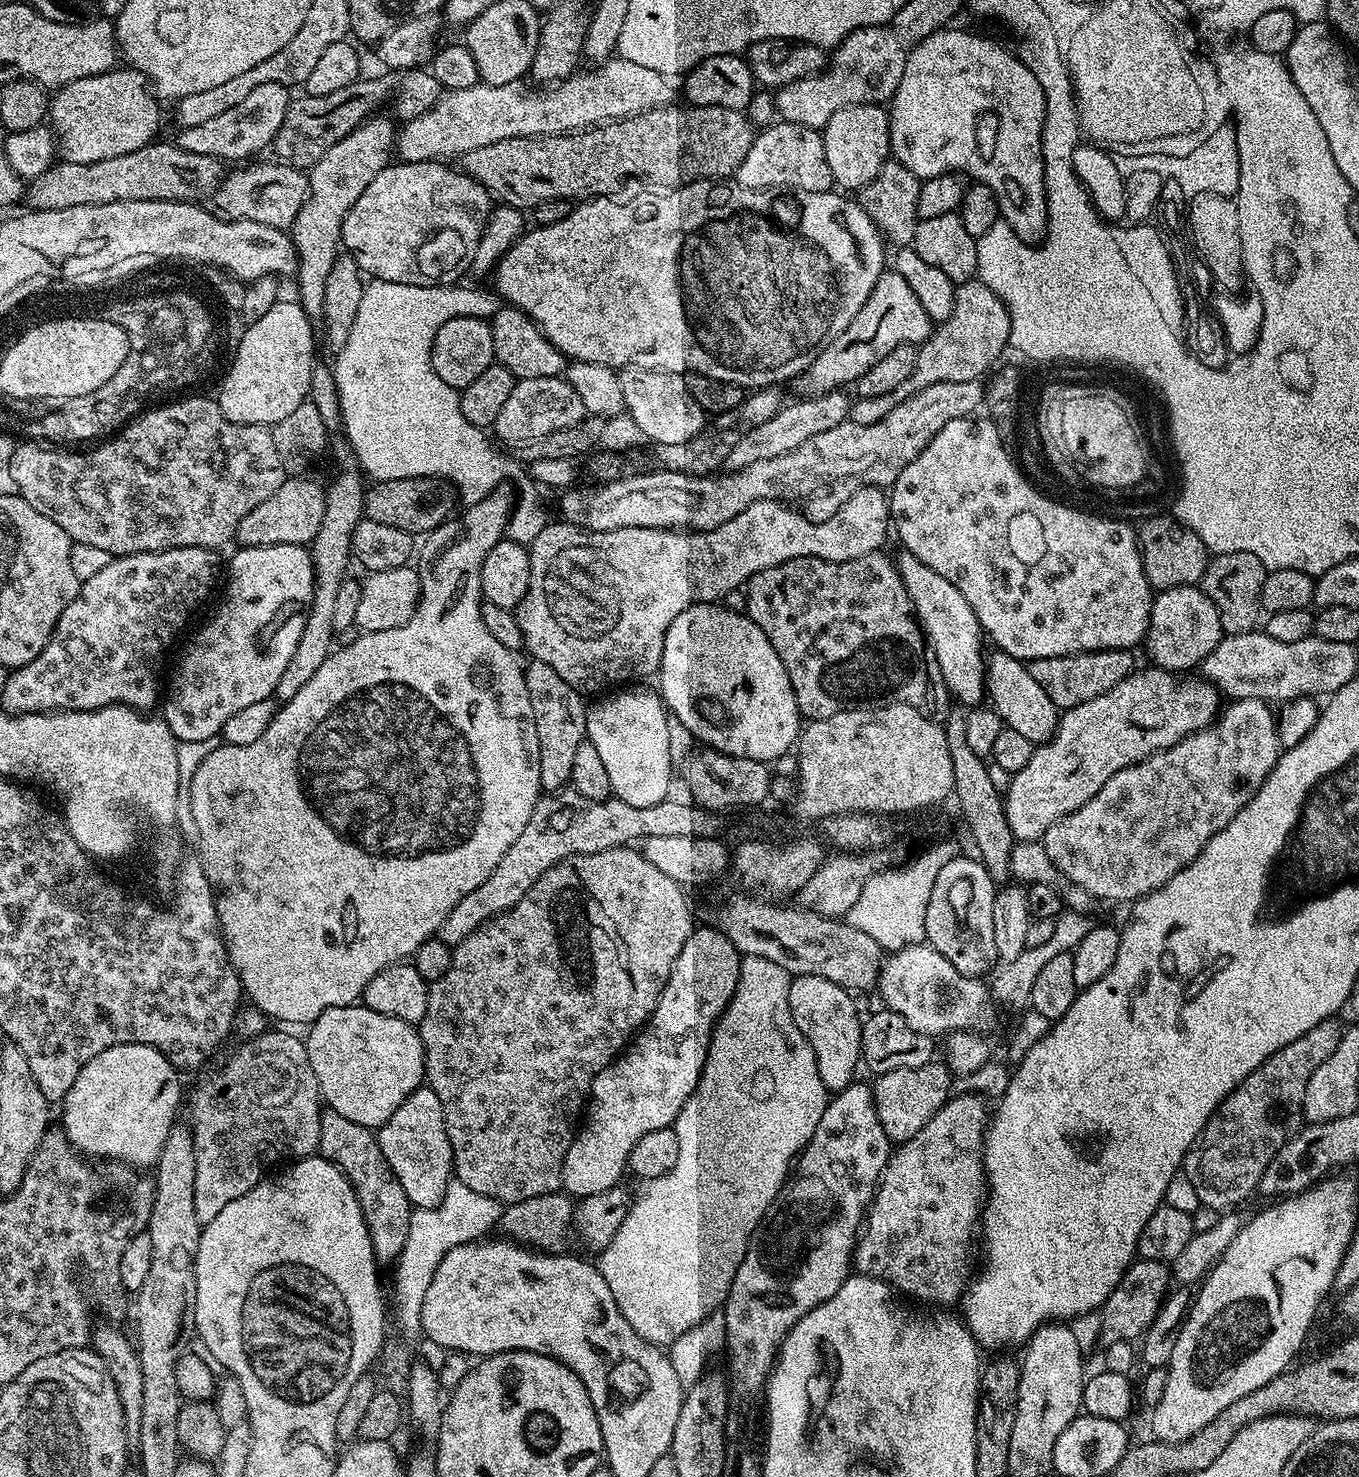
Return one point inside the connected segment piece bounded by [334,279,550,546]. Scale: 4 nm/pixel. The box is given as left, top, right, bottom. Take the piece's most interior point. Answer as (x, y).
(403, 422)

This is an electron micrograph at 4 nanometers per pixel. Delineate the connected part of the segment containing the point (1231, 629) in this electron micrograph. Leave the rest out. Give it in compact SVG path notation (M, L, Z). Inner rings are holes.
M1222 552L1209 559L1199 587L1204 589L1210 602L1214 602L1225 634L1229 636L1246 634L1261 623L1262 582L1266 582L1268 574L1269 569L1249 552Z

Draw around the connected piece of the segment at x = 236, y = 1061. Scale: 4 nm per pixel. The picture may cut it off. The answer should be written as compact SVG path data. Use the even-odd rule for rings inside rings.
M265 1030L259 1036L254 1036L243 1041L244 1045L221 1066L217 1072L212 1072L196 1089L192 1092L192 1101L187 1101L186 1112L188 1108L188 1116L190 1127L192 1130L192 1141L194 1142L194 1154L196 1155L196 1173L194 1174L194 1210L198 1214L198 1222L201 1226L208 1224L218 1214L218 1210L223 1210L228 1203L234 1202L234 1198L242 1198L242 1194L246 1194L246 1190L250 1190L265 1175L264 1167L267 1164L279 1165L281 1162L292 1162L297 1158L311 1156L320 1147L318 1142L318 1134L320 1133L320 1114L322 1111L322 1097L320 1095L320 1087L318 1086L318 1078L314 1078L314 1070L310 1066L310 1058L308 1057L308 1046L303 1039L300 1040L296 1036L291 1036L291 1031L280 1030L284 1032L272 1032L273 1030Z

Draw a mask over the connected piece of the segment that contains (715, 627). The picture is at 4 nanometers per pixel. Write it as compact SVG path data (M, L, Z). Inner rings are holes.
M716 602L691 604L686 610L682 610L682 614L678 614L678 618L674 618L674 622L670 622L670 626L666 630L666 642L662 646L662 662L658 673L660 698L664 701L665 709L674 717L675 723L677 720L694 739L701 740L701 745L738 758L754 758L765 762L775 762L778 757L788 756L793 751L800 735L802 717L798 710L798 702L794 698L794 686L790 686L790 678L786 674L786 666L782 666L782 658L778 658L774 646L770 646L770 638L766 638L766 634L762 634L762 630L756 623L743 611L735 612L732 608L720 607L724 606Z

